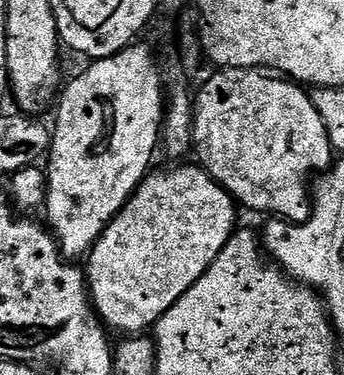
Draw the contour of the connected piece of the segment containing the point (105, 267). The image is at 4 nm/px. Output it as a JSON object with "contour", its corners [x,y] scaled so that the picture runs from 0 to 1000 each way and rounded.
{"contour":[[[509,437],[500,453],[462,453],[430,461],[427,472],[407,485],[404,499],[381,531],[352,555],[352,565],[326,587],[299,613],[299,624],[279,640],[276,653],[259,669],[259,691],[265,701],[247,709],[247,739],[253,744],[253,771],[265,789],[265,811],[276,821],[276,835],[288,840],[297,867],[311,875],[337,869],[355,888],[369,896],[404,896],[427,877],[448,872],[462,851],[474,845],[480,832],[491,832],[491,821],[503,821],[503,811],[515,811],[515,800],[526,789],[538,789],[538,779],[549,779],[549,768],[561,768],[561,757],[573,757],[573,747],[584,747],[584,736],[596,736],[596,725],[616,709],[619,693],[640,680],[654,651],[663,648],[689,608],[689,565],[695,565],[689,541],[672,517],[663,515],[634,485],[605,469],[587,440],[532,443],[544,437]]]}

